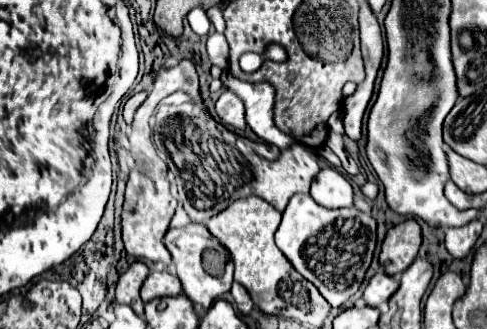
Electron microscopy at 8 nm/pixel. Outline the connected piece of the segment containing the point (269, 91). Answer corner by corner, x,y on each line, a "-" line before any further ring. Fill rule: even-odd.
223,71
221,81
245,103
245,119
247,119
247,125
255,133
283,133
273,121
275,87
271,83
267,83
267,81
261,81
261,83
237,81
227,71

